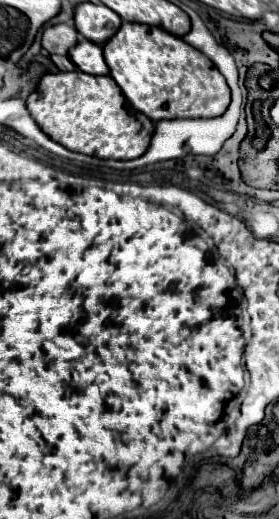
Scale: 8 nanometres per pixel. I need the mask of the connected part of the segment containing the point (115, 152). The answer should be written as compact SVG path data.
M80 70L44 74L26 100L36 124L64 148L96 158L132 160L146 152L154 122L134 110L110 76L92 76Z

